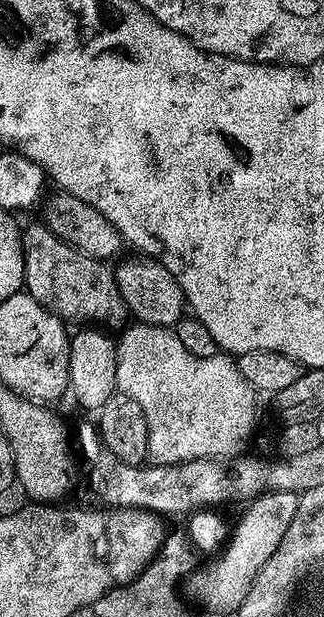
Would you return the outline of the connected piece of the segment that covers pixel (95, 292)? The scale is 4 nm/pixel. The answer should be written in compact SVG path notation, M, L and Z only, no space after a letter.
M44 224L25 226L21 232L23 248L23 272L25 273L24 293L43 304L50 312L69 320L72 314L81 318L98 318L120 327L126 321L125 302L121 299L121 289L117 287L117 275L108 270L106 263L92 258L67 244Z

